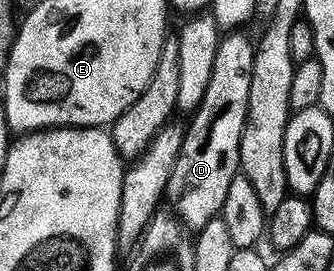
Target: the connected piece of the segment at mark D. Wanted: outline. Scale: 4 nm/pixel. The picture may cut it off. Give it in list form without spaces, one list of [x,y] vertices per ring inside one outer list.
[[[229,31],[222,36],[207,91],[197,104],[181,154],[171,171],[168,196],[177,200],[176,216],[193,231],[201,230],[224,210],[227,191],[231,191],[231,183],[239,176],[241,140],[249,114],[249,99],[253,96],[253,68],[257,54],[254,38],[241,32],[245,31]]]

